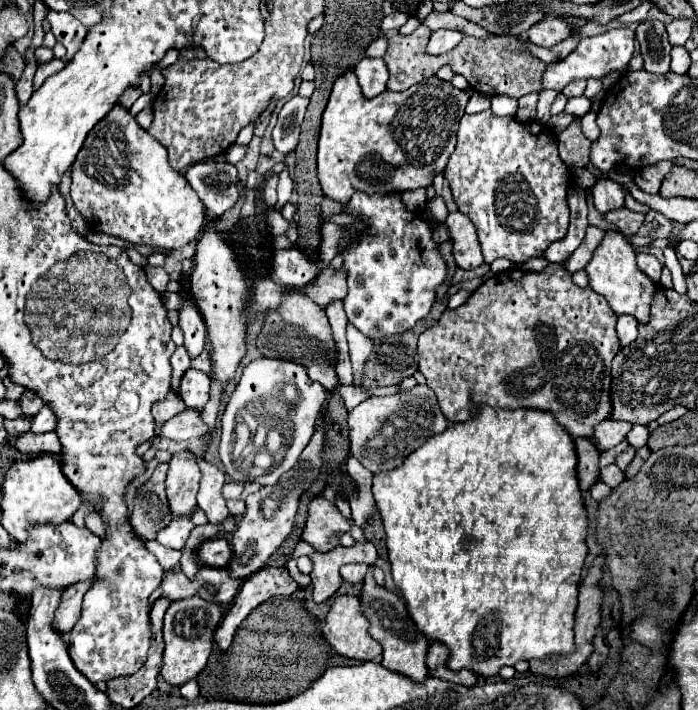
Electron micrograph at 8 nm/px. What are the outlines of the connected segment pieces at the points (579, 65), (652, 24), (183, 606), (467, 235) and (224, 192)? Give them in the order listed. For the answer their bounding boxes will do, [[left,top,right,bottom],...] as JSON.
[[542,27,634,91],[636,19,670,75],[162,597,224,685],[446,211,484,269],[186,163,242,217]]

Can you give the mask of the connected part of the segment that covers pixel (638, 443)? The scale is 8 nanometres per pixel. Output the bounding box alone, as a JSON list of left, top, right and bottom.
[628,425,648,447]

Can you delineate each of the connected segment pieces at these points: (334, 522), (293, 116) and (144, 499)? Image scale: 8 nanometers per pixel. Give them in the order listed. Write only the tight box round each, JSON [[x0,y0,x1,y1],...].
[[302,497,350,551],[272,95,308,153],[130,463,172,539]]

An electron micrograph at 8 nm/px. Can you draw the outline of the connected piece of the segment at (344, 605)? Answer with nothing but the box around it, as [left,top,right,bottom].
[322,595,382,661]

